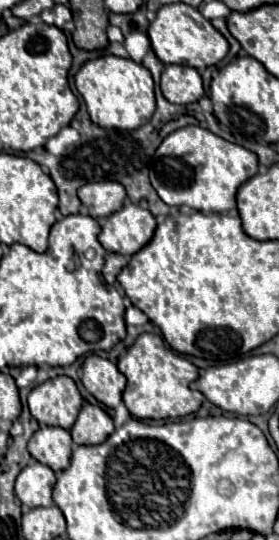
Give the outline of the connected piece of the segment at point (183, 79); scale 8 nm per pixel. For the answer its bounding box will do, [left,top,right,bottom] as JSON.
[161,65,203,103]

